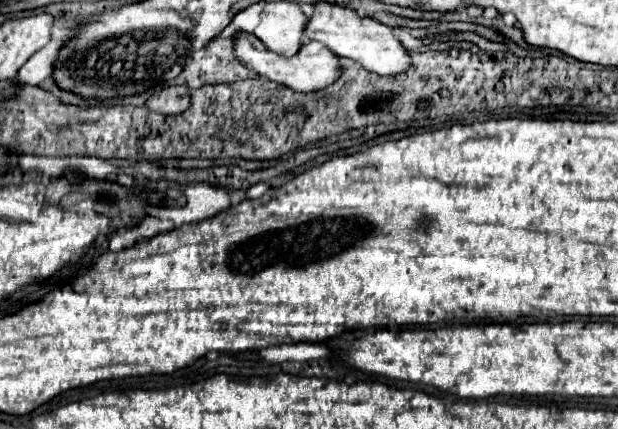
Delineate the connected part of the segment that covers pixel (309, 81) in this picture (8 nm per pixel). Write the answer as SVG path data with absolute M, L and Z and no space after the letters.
M237 34L235 36L235 56L251 70L255 70L259 76L265 76L273 82L279 82L295 92L313 92L313 90L323 90L329 84L333 84L341 76L341 64L335 52L327 50L321 42L307 42L295 56L283 58L275 52L271 52L263 42L259 42L251 34Z

